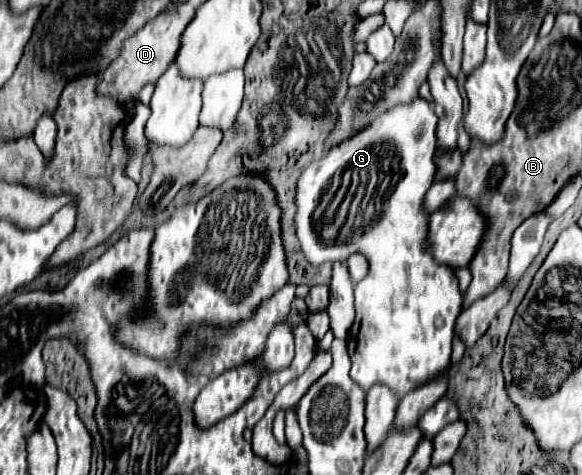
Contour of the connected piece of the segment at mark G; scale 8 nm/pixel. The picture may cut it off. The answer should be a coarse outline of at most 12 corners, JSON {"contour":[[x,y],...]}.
{"contour":[[427,99],[299,177],[311,265],[361,253],[349,375],[403,397],[463,309],[429,245]]}

